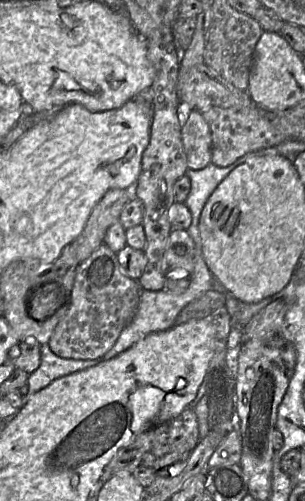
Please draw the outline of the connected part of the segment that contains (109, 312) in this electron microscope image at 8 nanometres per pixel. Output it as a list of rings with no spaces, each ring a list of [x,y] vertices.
[[[102,244],[78,265],[70,306],[48,342],[52,352],[74,360],[93,360],[103,356],[133,319],[141,290],[137,280],[126,277],[121,271],[117,254]]]

